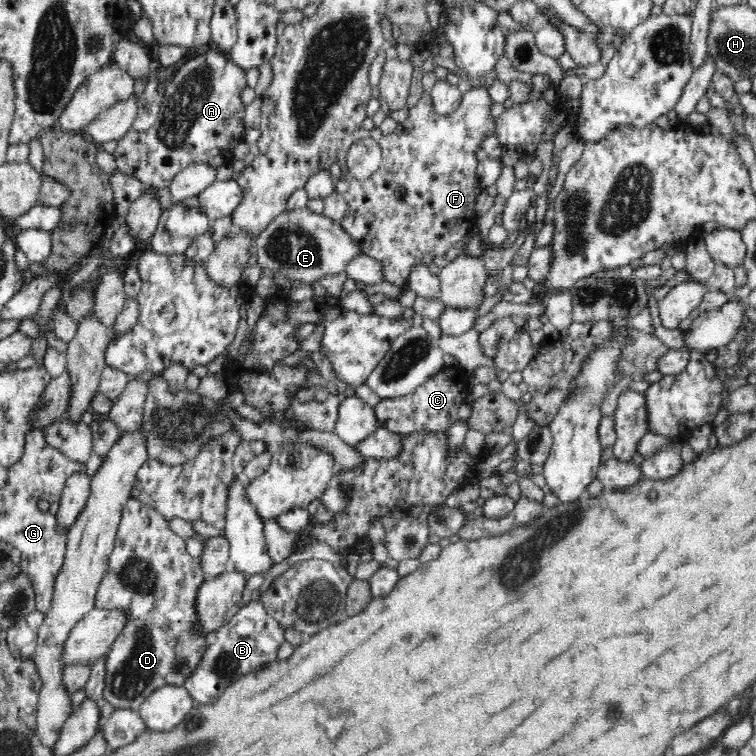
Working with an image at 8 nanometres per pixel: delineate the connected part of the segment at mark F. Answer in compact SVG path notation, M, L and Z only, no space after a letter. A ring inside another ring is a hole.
M472 86L463 94L460 107L452 114L442 116L433 109L431 94L424 93L416 106L409 110L408 118L397 124L392 132L384 134L376 127L360 132L361 136L375 138L381 147L382 159L379 168L366 180L357 180L349 173L338 178L336 191L344 195L348 203L348 212L340 223L360 252L381 264L384 282L400 288L408 287L412 268L427 259L441 260L452 246L476 228L480 217L476 213L476 198L482 186L476 172L478 161L475 152L482 145L482 140L492 134L492 104L488 88ZM398 188L404 188L405 194L398 195Z

